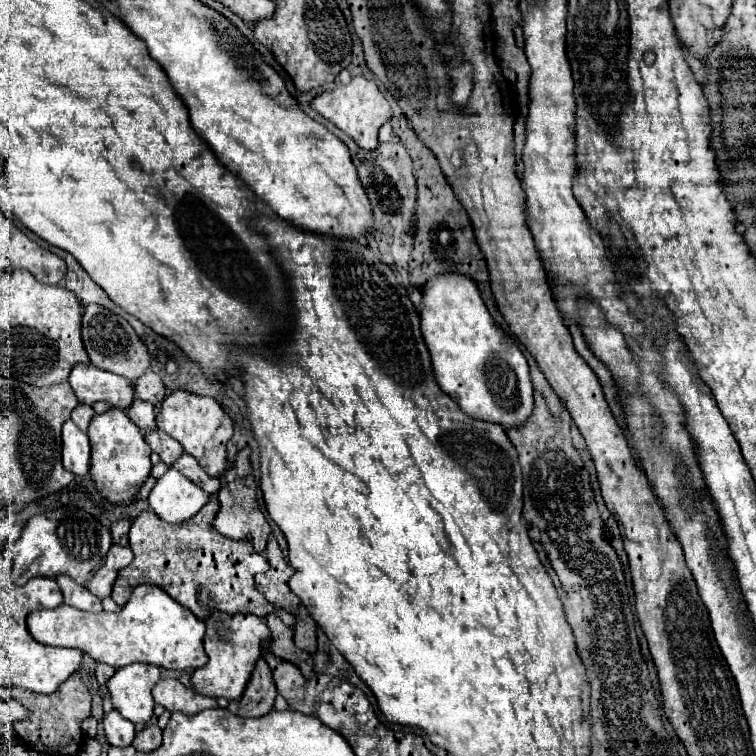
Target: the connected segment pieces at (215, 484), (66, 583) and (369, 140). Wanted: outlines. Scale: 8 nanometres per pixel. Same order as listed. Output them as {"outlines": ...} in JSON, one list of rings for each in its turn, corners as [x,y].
{"outlines":[[[[182,454],[172,468],[176,468],[178,472],[182,472],[186,478],[190,478],[194,484],[198,484],[202,490],[208,490],[208,494],[216,494],[220,490],[220,480],[218,478],[210,478],[204,468],[190,456],[190,454]]],[[[60,574],[54,578],[64,594],[64,604],[74,606],[78,610],[86,610],[86,612],[102,612],[102,602],[100,598],[92,596],[84,586],[76,584],[70,576]]],[[[364,76],[352,78],[348,86],[338,86],[334,90],[326,90],[318,94],[312,100],[312,106],[318,114],[322,114],[326,120],[336,124],[342,132],[346,132],[360,148],[376,148],[378,146],[378,128],[392,118],[392,108],[388,100],[382,96],[378,86],[372,80],[366,80]]]]}

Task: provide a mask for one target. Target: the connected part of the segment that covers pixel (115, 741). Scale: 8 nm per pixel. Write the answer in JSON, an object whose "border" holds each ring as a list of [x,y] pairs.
{"border":[[[112,708],[108,714],[104,714],[104,732],[112,746],[130,746],[136,734],[136,726]]]}

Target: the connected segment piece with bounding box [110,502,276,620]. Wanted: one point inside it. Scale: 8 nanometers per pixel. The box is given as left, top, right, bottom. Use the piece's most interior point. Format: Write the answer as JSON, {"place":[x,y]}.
{"place":[203,570]}

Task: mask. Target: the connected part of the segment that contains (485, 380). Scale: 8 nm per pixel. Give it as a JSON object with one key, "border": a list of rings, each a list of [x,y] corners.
{"border":[[[440,276],[440,280],[432,280],[432,284],[424,288],[422,296],[422,334],[430,350],[432,370],[440,388],[460,406],[462,412],[472,418],[494,422],[502,428],[518,428],[526,424],[534,408],[534,388],[528,372],[528,362],[520,348],[514,344],[514,340],[496,326],[484,300],[480,298],[474,280],[464,280],[464,276]]]}

